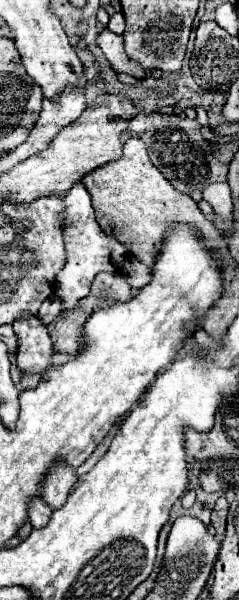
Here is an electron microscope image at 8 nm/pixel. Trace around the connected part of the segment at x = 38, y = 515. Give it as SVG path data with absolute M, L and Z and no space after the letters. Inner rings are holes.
M32 496L28 500L28 518L30 518L30 522L32 522L34 528L46 526L50 514L52 514L52 508L40 496Z

